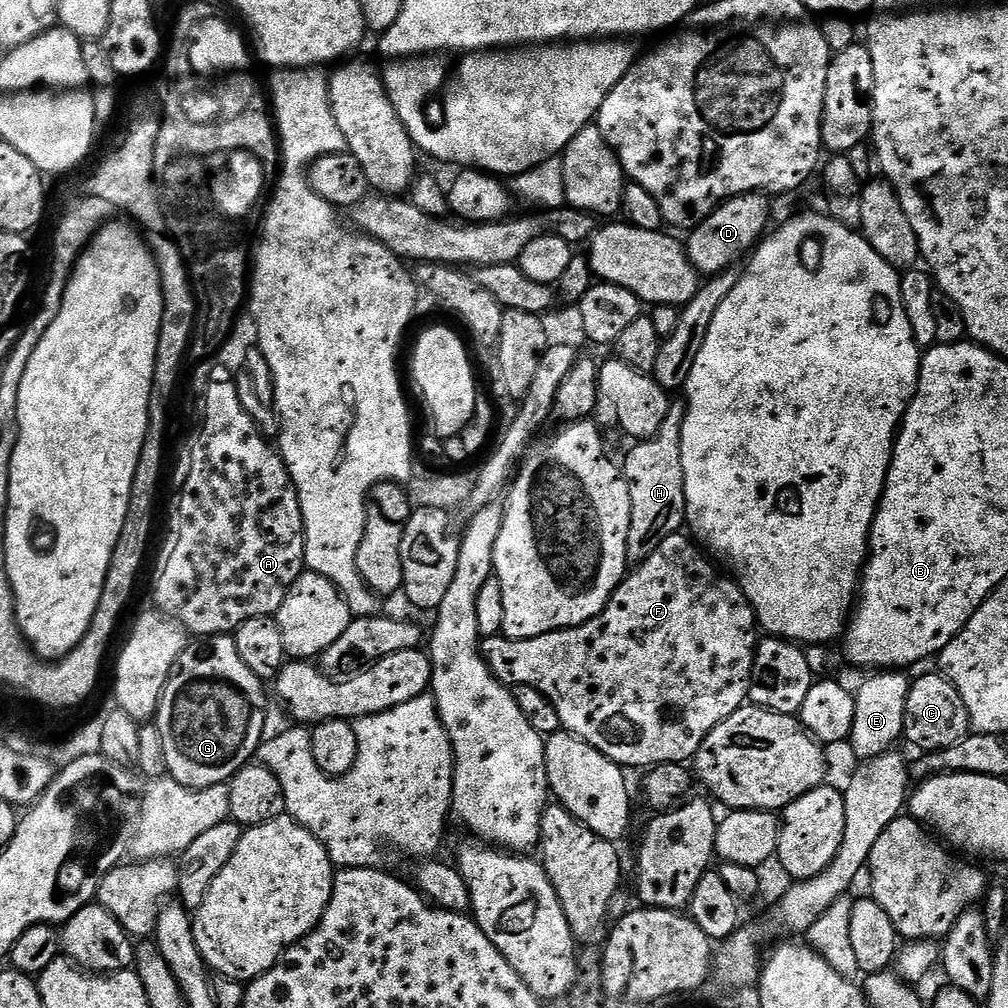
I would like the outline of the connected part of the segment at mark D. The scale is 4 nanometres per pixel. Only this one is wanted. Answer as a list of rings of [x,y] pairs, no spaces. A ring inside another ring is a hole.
[[[759,192],[736,196],[733,200],[724,201],[701,224],[691,229],[687,233],[686,251],[688,261],[696,267],[696,271],[711,278],[733,267],[737,263],[735,260],[743,261],[755,249],[769,227],[768,200],[767,195]]]

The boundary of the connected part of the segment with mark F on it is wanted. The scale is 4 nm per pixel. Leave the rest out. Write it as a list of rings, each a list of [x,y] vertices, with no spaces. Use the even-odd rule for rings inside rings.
[[[677,534],[666,538],[662,542],[662,546],[658,546],[658,550],[654,550],[654,554],[650,554],[650,558],[646,558],[643,564],[633,567],[625,575],[624,581],[616,587],[614,594],[608,599],[606,607],[594,619],[587,620],[586,623],[573,628],[547,632],[538,638],[529,640],[509,640],[507,636],[501,634],[486,636],[480,641],[480,655],[488,664],[492,675],[501,684],[505,686],[529,684],[530,687],[538,689],[552,703],[554,710],[558,710],[560,727],[563,731],[571,732],[580,740],[585,740],[587,744],[594,746],[602,754],[606,754],[606,758],[610,758],[625,770],[631,770],[631,768],[647,770],[653,768],[655,764],[683,765],[685,762],[691,761],[702,746],[704,736],[710,734],[710,730],[714,730],[714,726],[726,722],[726,718],[730,718],[730,714],[745,707],[748,700],[748,687],[752,681],[752,663],[756,657],[758,643],[756,611],[748,605],[748,599],[744,597],[744,591],[735,579],[729,578],[727,575],[719,576],[716,573],[717,565],[687,535],[685,536]]]

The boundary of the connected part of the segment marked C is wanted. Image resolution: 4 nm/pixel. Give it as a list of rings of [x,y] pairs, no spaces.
[[[943,674],[920,676],[908,685],[906,698],[906,718],[904,719],[903,739],[909,740],[921,753],[941,752],[950,746],[958,746],[972,732],[970,714],[962,694]]]

